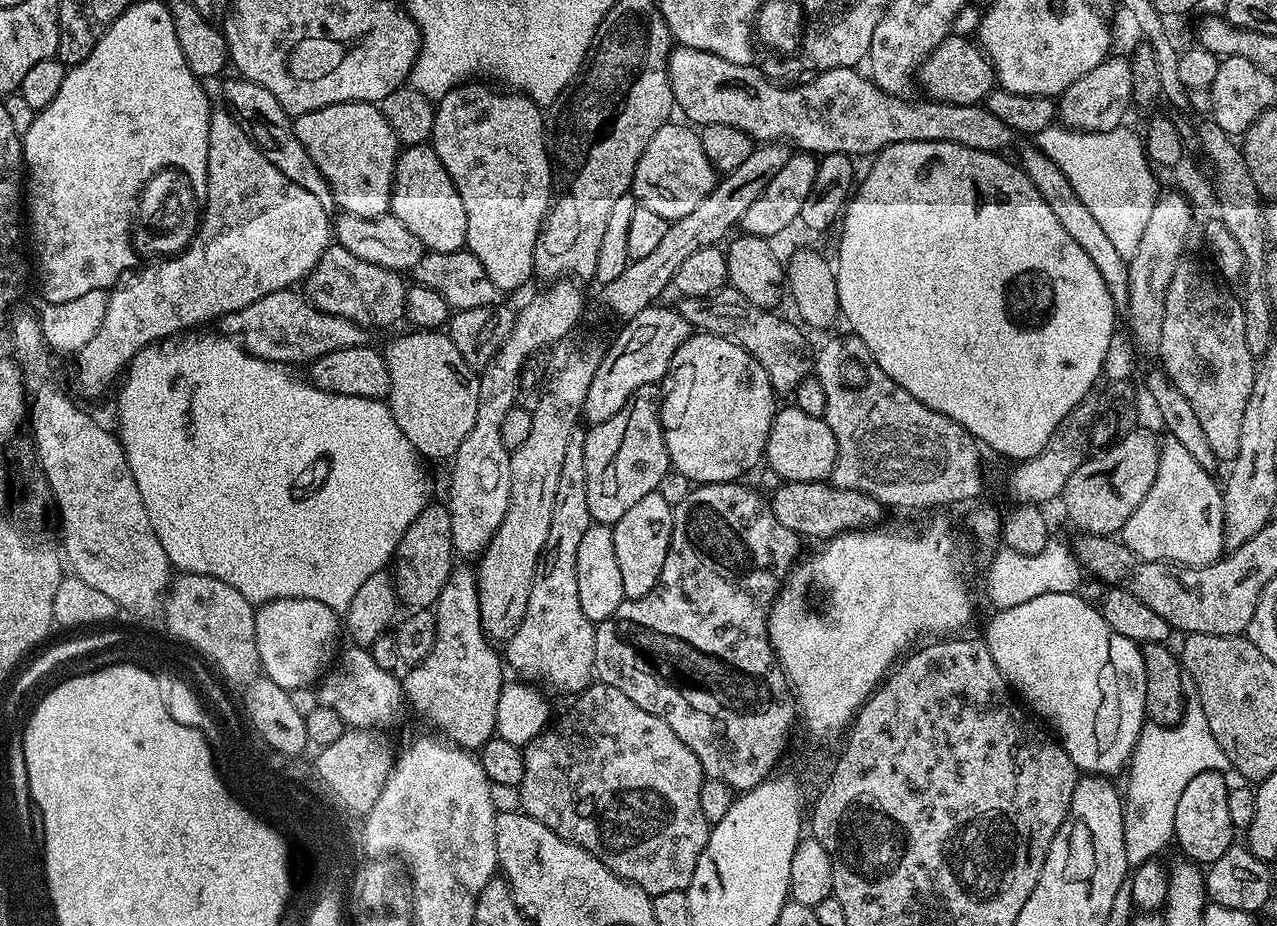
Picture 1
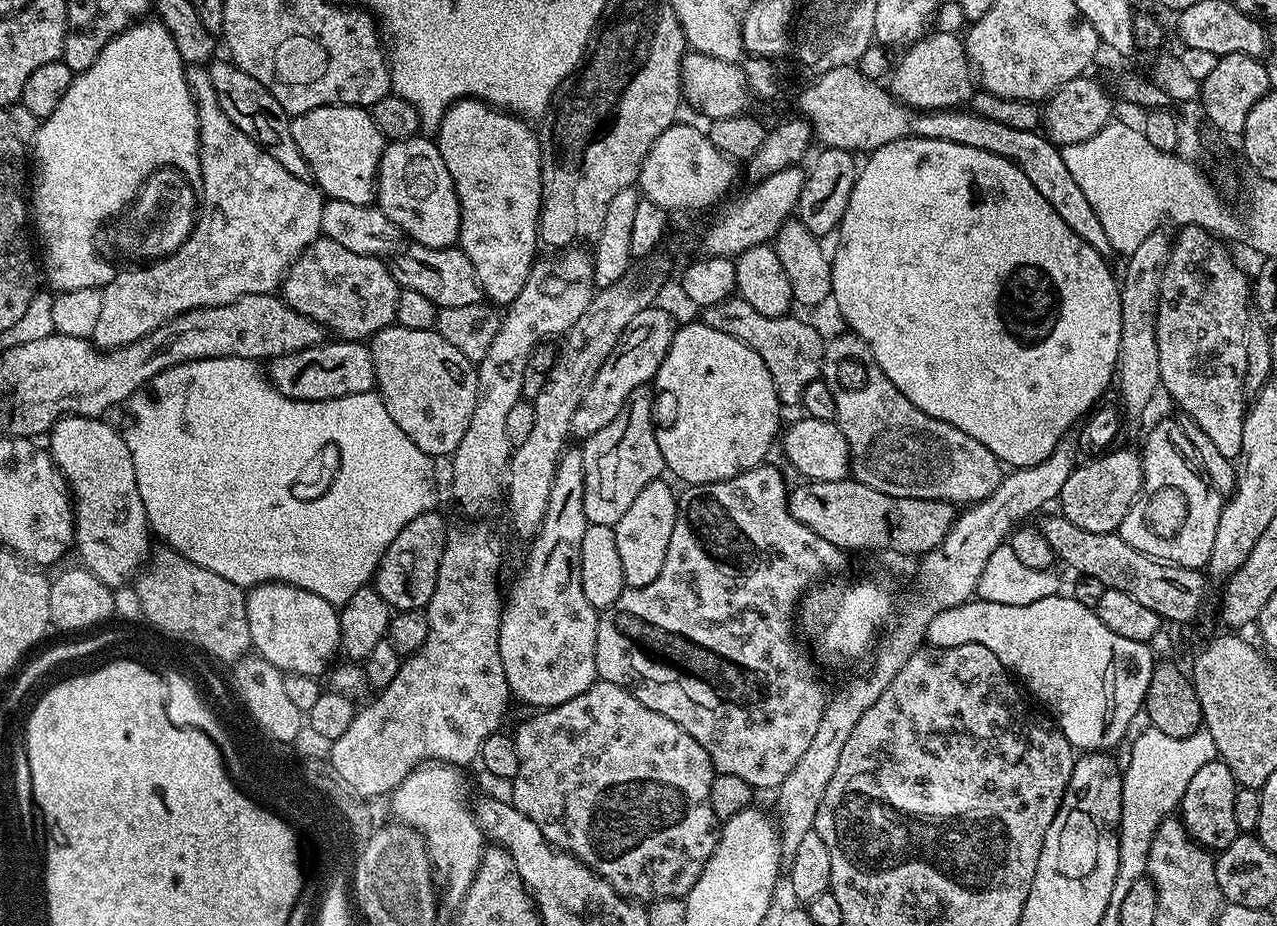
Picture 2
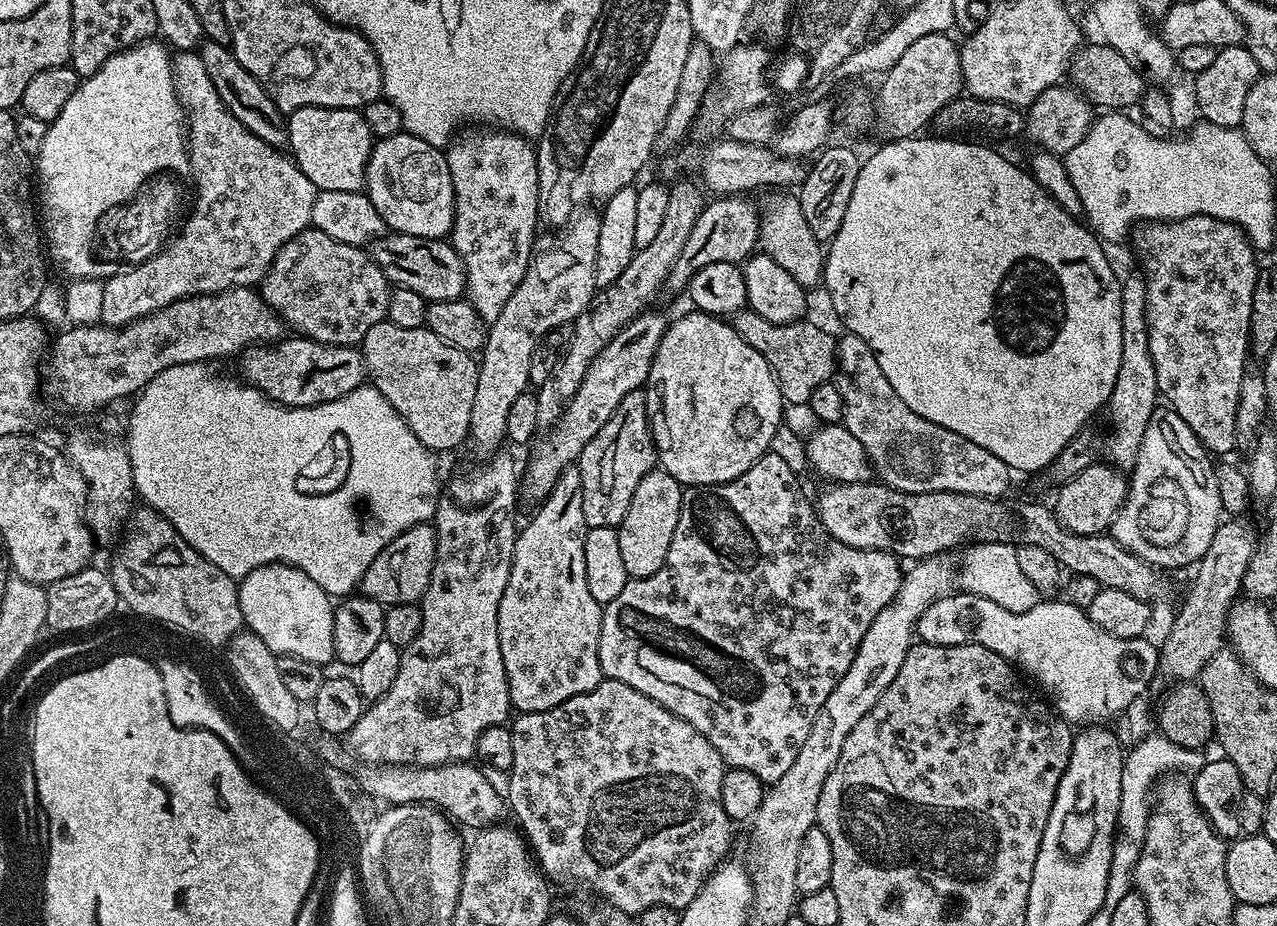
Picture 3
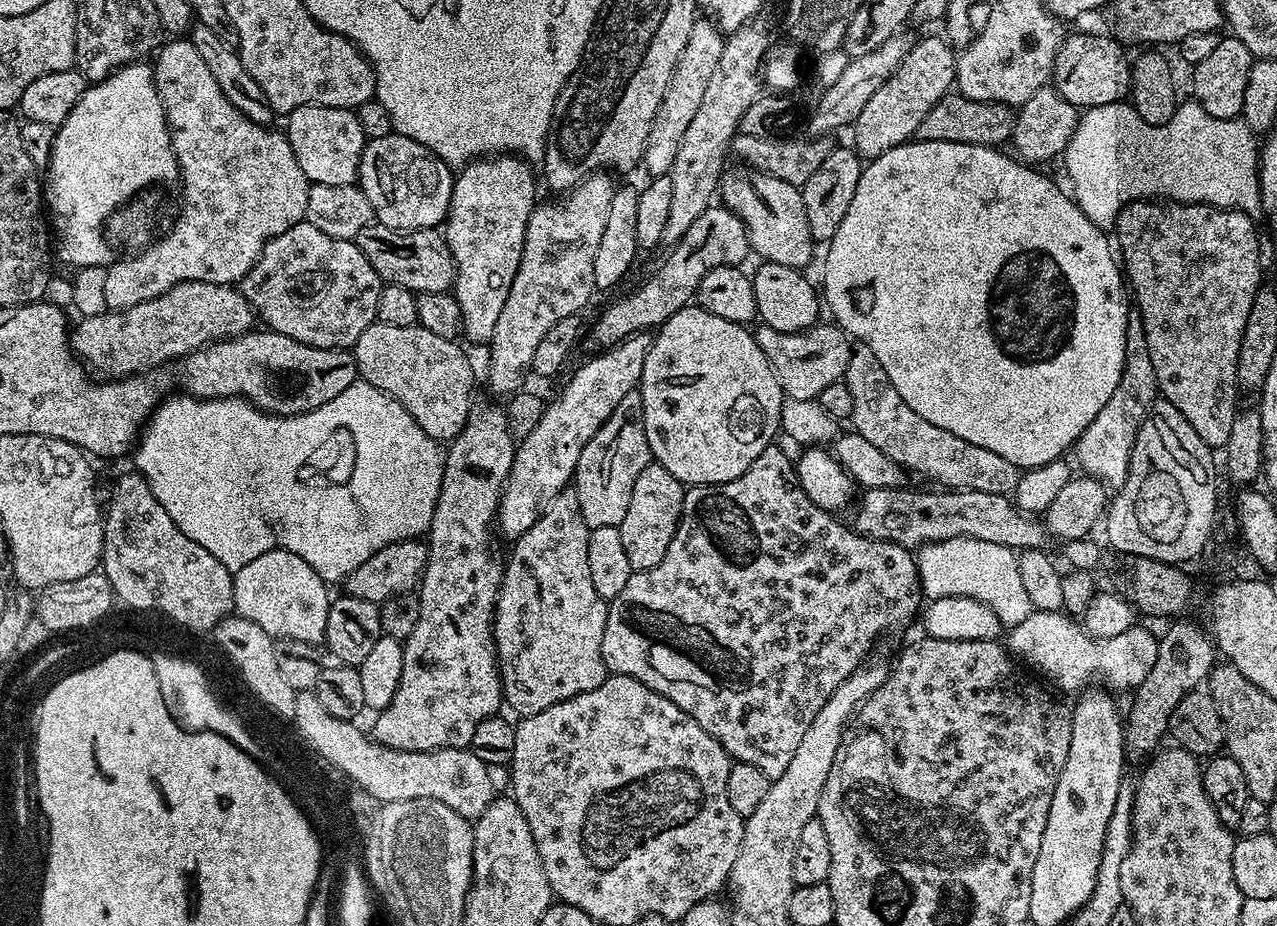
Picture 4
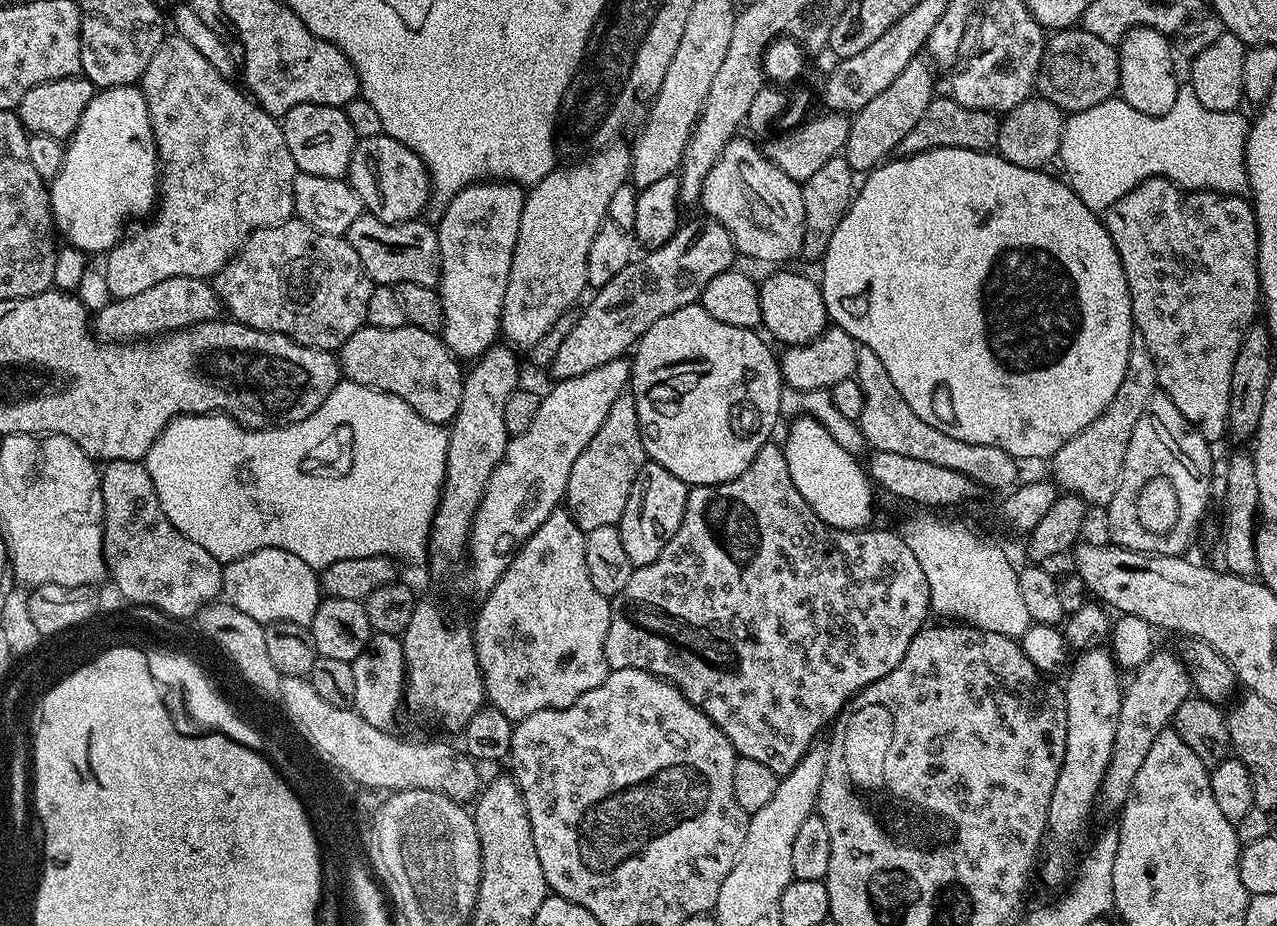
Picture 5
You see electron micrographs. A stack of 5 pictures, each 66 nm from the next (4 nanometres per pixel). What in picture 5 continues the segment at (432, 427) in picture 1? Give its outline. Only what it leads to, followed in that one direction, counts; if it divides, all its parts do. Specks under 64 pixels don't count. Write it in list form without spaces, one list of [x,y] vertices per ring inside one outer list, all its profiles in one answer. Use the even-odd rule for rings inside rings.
[[[410,323],[398,326],[398,330],[382,330],[368,324],[350,334],[350,338],[346,338],[346,342],[338,350],[338,359],[343,379],[353,380],[367,388],[377,388],[379,392],[394,394],[430,422],[448,426],[458,414],[465,373],[462,368],[460,372],[461,361],[444,345],[443,339],[437,333],[427,332]]]

